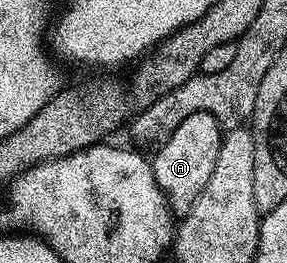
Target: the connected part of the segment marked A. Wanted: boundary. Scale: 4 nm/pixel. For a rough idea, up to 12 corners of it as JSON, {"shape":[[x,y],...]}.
{"shape":[[188,114],[153,153],[156,182],[179,217],[216,170],[224,129]]}

